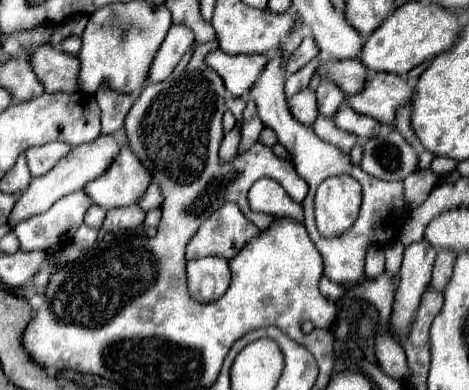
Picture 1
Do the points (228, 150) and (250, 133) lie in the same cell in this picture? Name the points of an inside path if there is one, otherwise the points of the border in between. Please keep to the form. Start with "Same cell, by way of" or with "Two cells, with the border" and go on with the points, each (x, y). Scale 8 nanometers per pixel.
Two cells, with the border (238, 155), (237, 151), (241, 140), (240, 130)

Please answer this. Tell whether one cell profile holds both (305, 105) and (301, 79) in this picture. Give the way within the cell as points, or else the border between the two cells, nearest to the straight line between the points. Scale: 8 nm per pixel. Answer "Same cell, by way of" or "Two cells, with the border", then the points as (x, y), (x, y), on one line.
Two cells, with the border (288, 99), (295, 96), (295, 94), (301, 93), (301, 90), (306, 90), (309, 88)

